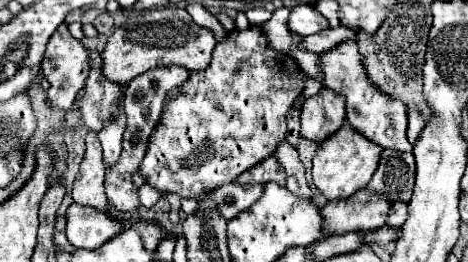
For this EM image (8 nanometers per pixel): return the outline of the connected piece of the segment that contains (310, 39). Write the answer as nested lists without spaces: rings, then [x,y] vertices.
[[[339,26],[339,28],[333,28],[333,30],[323,30],[323,32],[313,34],[313,36],[305,36],[303,38],[303,48],[323,54],[323,52],[335,48],[337,44],[347,42],[347,40],[355,40],[355,38],[357,38],[357,34],[353,30],[347,30],[345,26]]]

